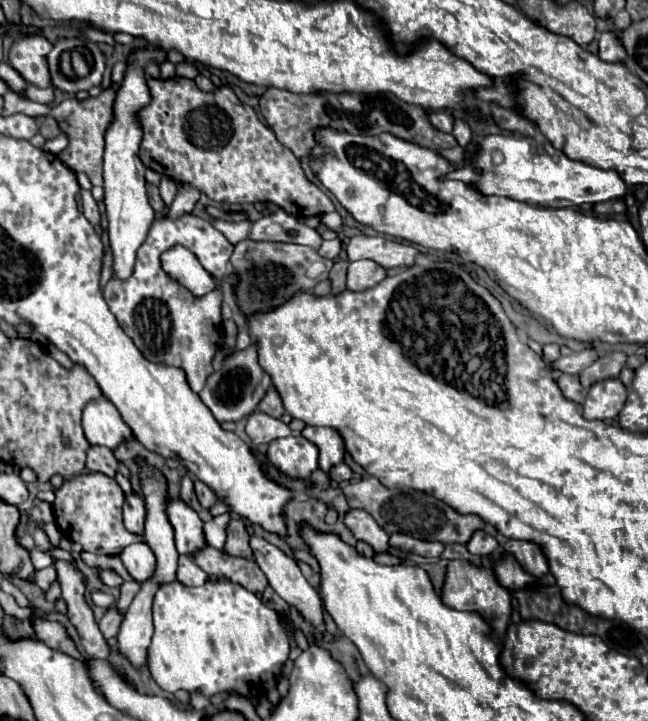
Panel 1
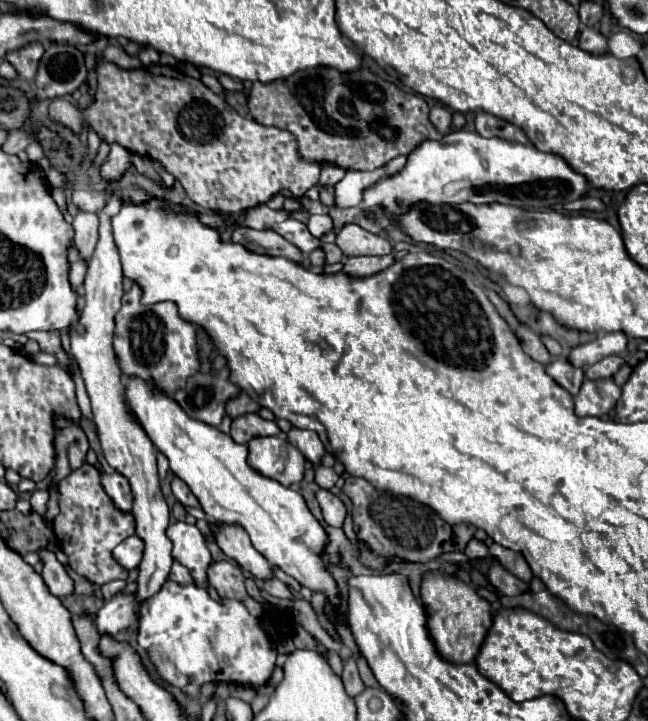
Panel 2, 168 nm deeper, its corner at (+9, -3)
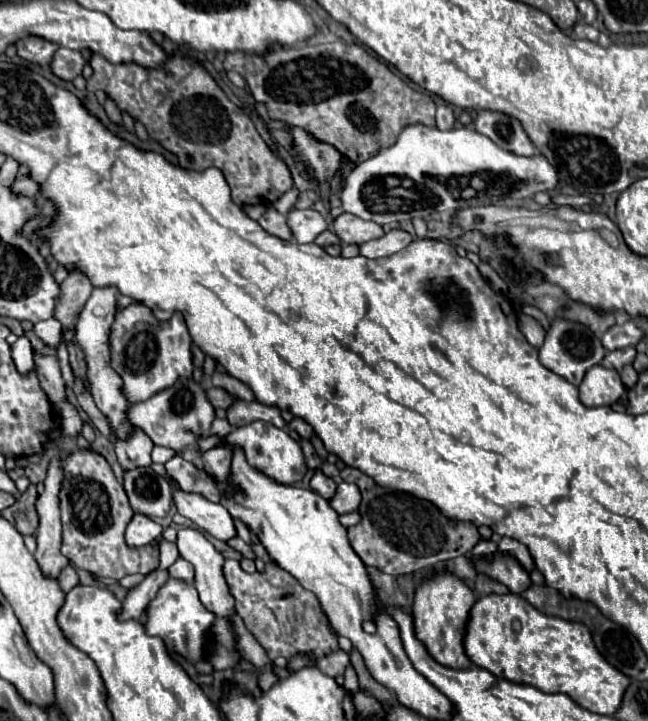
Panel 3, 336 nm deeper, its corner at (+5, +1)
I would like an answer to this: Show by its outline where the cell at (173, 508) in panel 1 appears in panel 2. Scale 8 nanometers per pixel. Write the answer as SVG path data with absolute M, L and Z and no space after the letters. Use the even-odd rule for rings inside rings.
M173 522L167 528L167 538L173 542L173 558L191 572L193 582L199 588L207 590L207 568L211 564L211 552L199 528L185 522Z

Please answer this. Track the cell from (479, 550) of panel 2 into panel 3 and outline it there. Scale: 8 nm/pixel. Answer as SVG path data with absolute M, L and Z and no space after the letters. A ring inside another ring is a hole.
M481 540L471 552L473 556L491 556L497 550L497 544L493 540Z

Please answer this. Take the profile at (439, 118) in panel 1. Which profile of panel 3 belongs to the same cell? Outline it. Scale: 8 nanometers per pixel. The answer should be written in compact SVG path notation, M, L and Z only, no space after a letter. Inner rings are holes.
M443 104L443 106L437 106L437 128L439 130L451 130L455 124L455 116L453 116L453 110Z

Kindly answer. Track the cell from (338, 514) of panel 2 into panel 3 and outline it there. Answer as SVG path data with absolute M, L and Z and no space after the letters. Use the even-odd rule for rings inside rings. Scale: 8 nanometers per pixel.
M315 470L315 476L311 478L311 488L313 488L317 494L321 494L325 500L331 500L331 498L335 496L337 484L335 484L331 478L327 478L321 470Z

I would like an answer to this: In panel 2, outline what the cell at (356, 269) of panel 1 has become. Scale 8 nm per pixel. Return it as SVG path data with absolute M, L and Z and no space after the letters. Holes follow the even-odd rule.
M395 250L387 256L353 256L345 260L343 272L351 276L371 276L389 268L393 262L395 262Z

